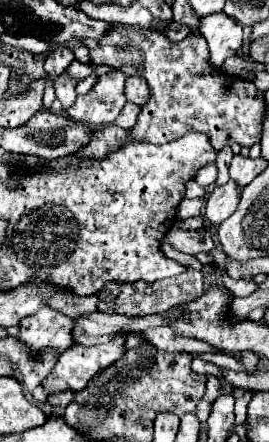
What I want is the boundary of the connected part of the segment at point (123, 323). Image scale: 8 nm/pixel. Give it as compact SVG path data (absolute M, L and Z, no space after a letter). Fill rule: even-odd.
M170 311L162 315L148 315L140 319L122 319L122 315L106 315L106 313L90 313L74 317L72 335L80 345L100 345L106 343L108 337L114 337L120 329L128 331L144 331L146 327L170 325Z

